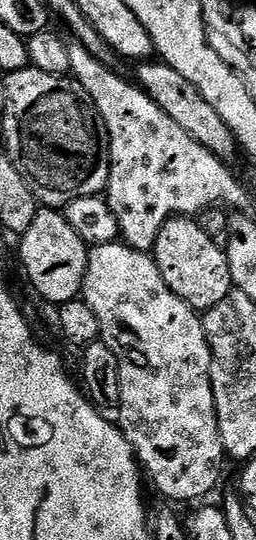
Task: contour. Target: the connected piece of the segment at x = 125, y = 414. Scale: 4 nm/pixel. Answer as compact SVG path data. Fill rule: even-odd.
M121 240L102 242L90 249L83 300L95 316L99 316L100 341L105 342L119 360L119 425L137 453L148 481L150 478L157 485L158 492L165 497L162 499L173 504L208 499L205 497L216 488L221 478L227 455L219 436L215 396L211 388L211 348L201 323L202 315L167 288L152 256L143 250L132 250Z

